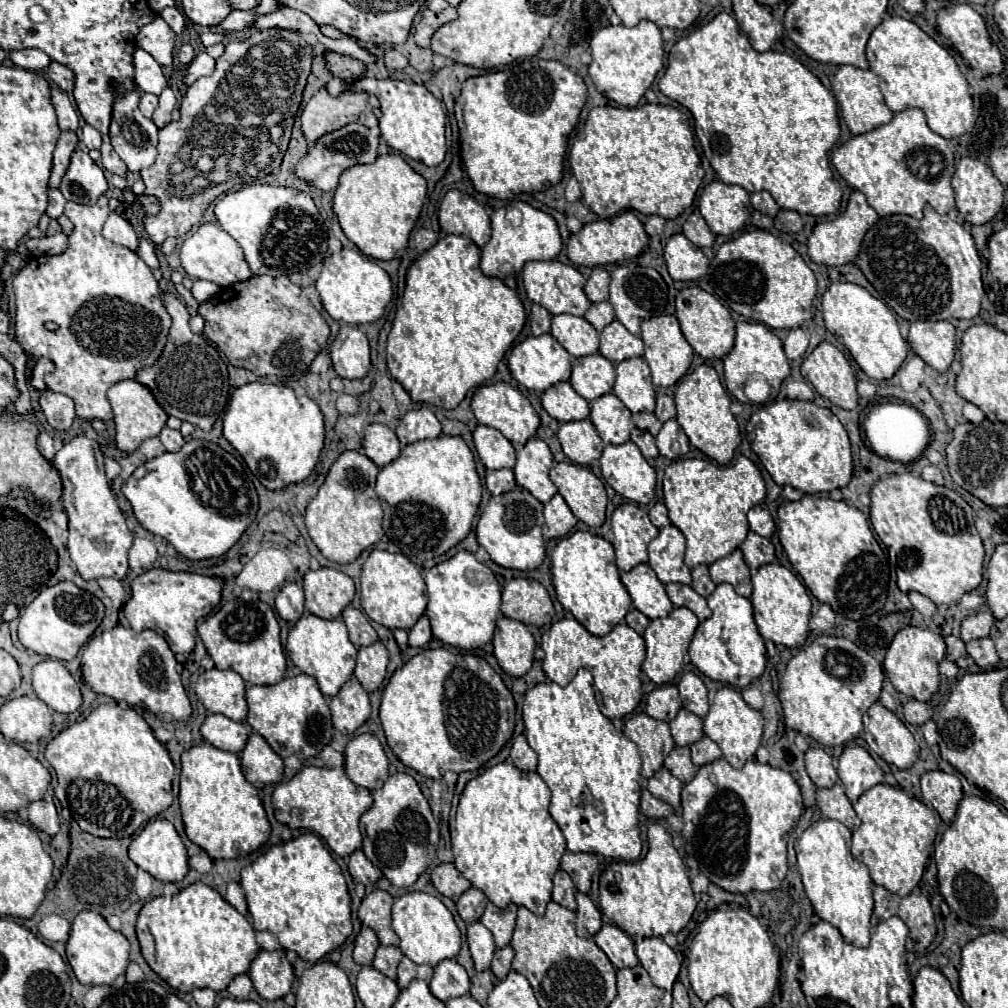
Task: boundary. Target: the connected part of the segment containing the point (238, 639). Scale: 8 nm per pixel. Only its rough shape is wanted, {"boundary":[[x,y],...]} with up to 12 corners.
{"boundary":[[231,600],[197,628],[215,668],[277,684],[273,610]]}

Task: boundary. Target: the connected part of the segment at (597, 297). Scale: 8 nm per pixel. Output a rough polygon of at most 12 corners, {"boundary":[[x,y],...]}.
{"boundary":[[595,268],[585,284],[591,302],[609,298],[609,274]]}

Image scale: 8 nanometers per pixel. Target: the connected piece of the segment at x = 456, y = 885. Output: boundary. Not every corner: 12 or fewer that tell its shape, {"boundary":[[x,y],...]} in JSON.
{"boundary":[[439,864],[431,882],[443,896],[461,896],[471,882],[453,866]]}

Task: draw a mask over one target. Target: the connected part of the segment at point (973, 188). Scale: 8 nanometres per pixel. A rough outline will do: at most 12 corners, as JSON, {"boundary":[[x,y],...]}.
{"boundary":[[975,158],[953,174],[957,210],[987,224],[1003,204],[1003,184]]}

